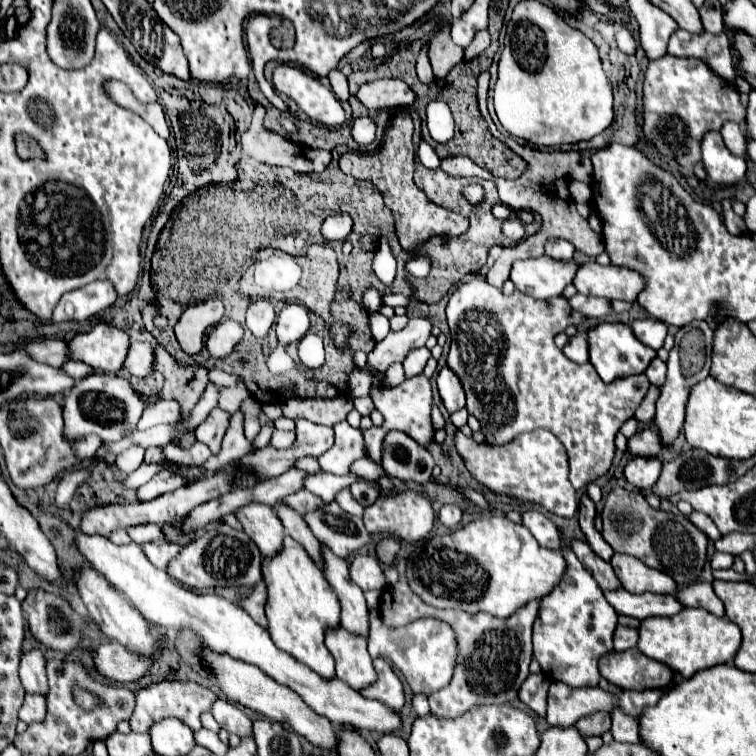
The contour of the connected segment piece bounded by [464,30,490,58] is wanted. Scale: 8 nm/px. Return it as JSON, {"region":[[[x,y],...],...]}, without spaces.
{"region":[[[480,30],[480,32],[476,32],[476,36],[474,36],[472,44],[464,50],[464,52],[466,52],[466,56],[464,56],[464,58],[478,56],[478,54],[480,54],[480,52],[484,52],[488,46],[490,46],[490,34],[488,34],[488,30]]]}

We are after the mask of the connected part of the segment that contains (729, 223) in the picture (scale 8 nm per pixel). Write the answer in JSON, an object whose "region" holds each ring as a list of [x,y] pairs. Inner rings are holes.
{"region":[[[724,200],[722,202],[722,210],[724,210],[722,214],[724,214],[724,224],[726,224],[728,232],[730,234],[736,234],[736,236],[744,234],[746,232],[746,224],[744,224],[744,220],[738,214],[734,214],[734,210],[730,206],[730,200]]]}

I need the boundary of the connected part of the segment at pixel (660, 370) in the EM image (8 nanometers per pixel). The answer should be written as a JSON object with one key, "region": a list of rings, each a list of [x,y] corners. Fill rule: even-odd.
{"region":[[[656,356],[656,358],[650,362],[650,366],[646,368],[646,376],[648,376],[648,380],[650,380],[652,384],[662,386],[662,384],[664,384],[664,378],[666,378],[666,364]]]}

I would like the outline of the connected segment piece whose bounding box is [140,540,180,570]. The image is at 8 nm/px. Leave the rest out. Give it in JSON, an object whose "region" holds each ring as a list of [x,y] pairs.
{"region":[[[164,540],[146,542],[146,544],[142,544],[140,548],[144,550],[146,558],[148,558],[154,566],[158,566],[158,568],[162,568],[162,570],[166,570],[168,558],[174,558],[174,556],[180,552],[180,548],[178,548],[176,544],[170,544],[170,542],[166,544]]]}

